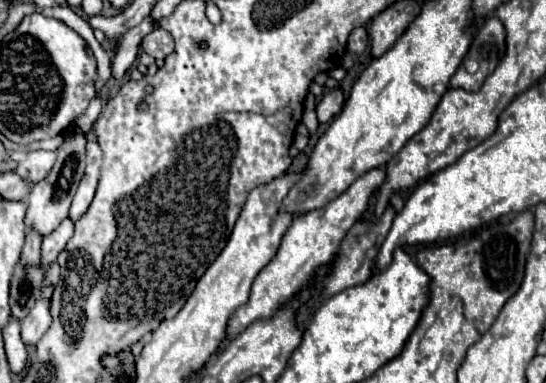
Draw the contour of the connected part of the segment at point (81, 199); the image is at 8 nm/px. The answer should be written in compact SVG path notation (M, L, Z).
M90 140L88 142L88 164L86 164L86 174L84 178L80 180L80 186L78 186L78 192L72 200L72 206L70 206L70 218L76 222L90 206L92 198L94 198L94 192L98 188L98 180L100 180L100 162L102 162L102 150L98 146L96 140Z

